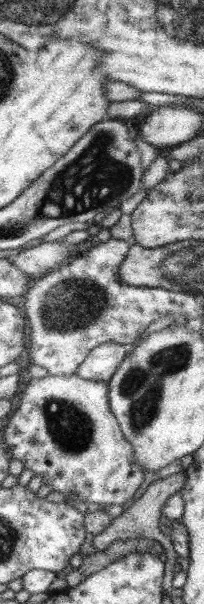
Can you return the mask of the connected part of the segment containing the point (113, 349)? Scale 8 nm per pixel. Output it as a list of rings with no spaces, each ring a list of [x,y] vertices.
[[[108,342],[92,349],[88,358],[78,368],[77,376],[90,381],[109,382],[127,357],[128,347],[122,344]]]

